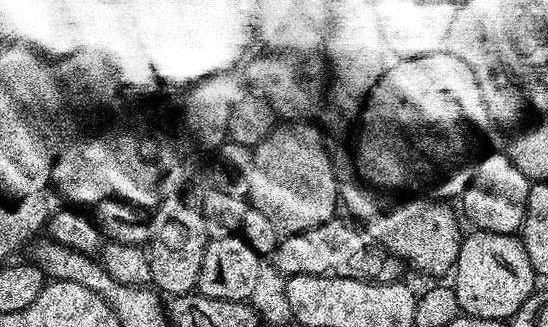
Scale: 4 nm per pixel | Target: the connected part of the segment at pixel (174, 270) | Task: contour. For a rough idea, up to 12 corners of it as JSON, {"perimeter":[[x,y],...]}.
{"perimeter":[[167,197],[151,210],[151,284],[193,292],[210,240],[199,204]]}

